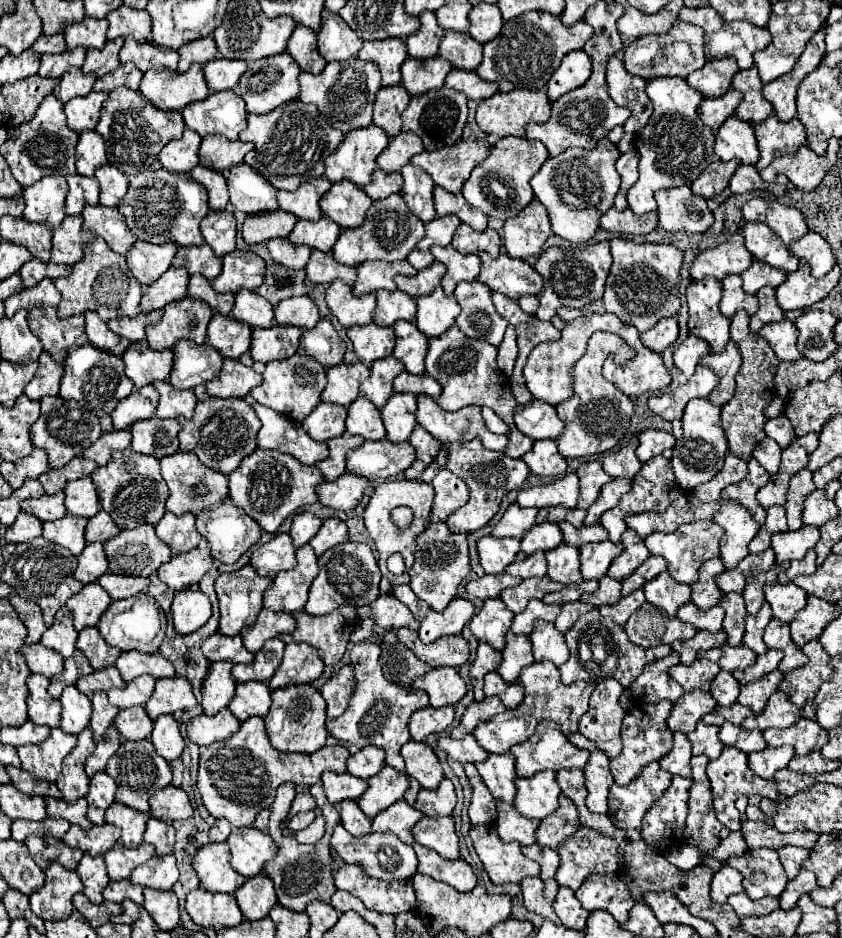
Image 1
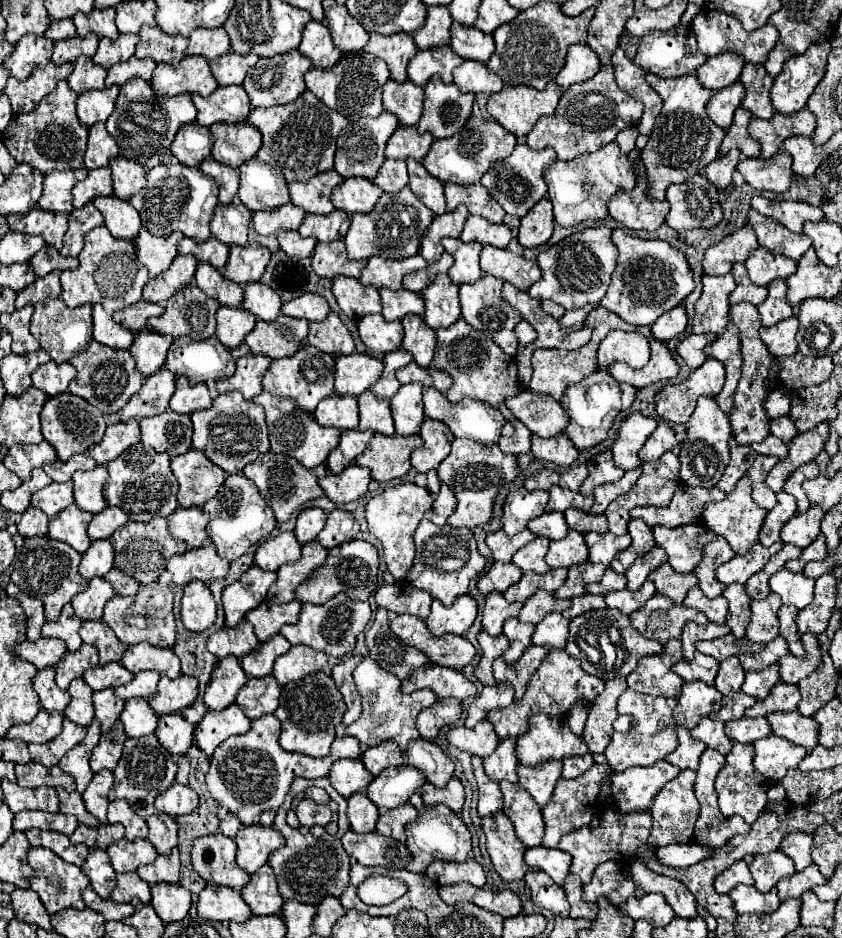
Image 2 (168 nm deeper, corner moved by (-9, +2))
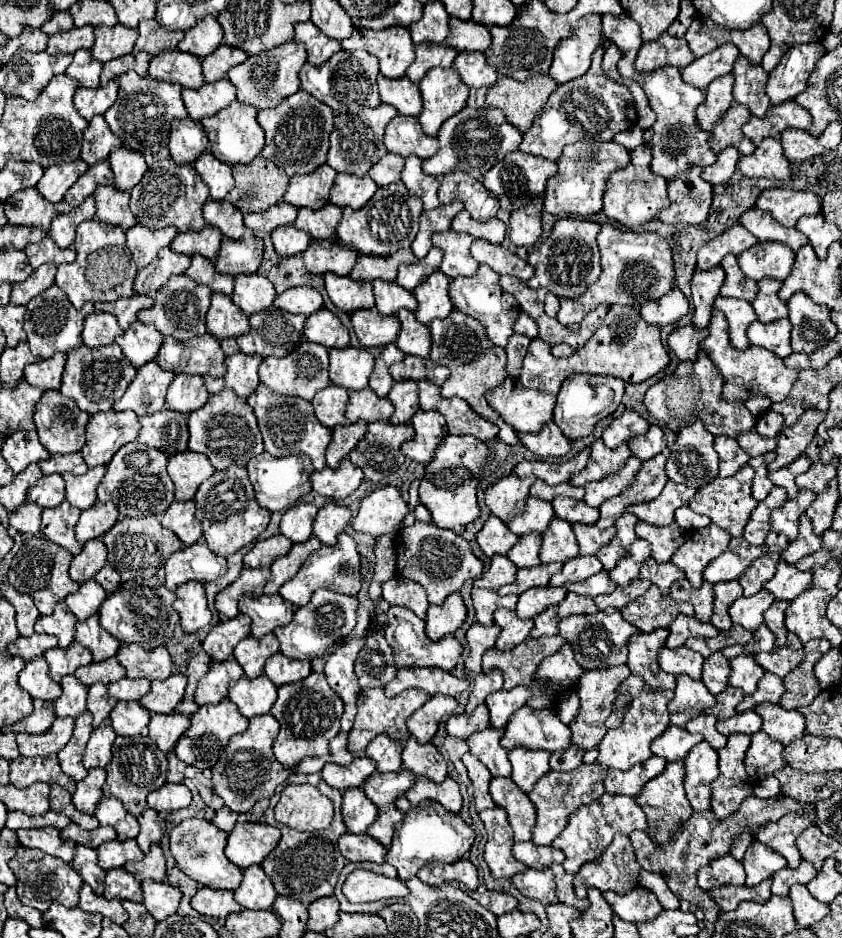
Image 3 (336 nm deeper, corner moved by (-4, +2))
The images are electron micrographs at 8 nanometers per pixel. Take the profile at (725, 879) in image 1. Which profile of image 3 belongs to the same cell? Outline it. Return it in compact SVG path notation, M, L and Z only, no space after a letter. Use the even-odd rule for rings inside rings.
M732 855L718 857L698 871L698 885L706 891L720 885L744 885L744 881L746 875L742 863L736 861Z

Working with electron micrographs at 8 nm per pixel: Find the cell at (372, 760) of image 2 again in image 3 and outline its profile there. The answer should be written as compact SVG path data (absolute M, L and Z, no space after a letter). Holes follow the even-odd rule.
M378 735L370 741L366 755L376 761L376 771L380 773L402 769L402 743L392 741L388 735Z

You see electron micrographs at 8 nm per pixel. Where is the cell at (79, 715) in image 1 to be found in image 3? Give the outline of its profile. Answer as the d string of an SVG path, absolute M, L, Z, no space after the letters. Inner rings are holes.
M66 675L60 681L62 697L54 701L54 711L58 717L72 717L76 719L86 711L86 697L88 687L82 685L74 675Z

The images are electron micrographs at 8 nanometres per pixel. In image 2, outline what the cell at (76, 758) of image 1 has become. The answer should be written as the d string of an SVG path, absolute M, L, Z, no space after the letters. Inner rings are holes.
M93 719L87 727L87 735L85 739L73 747L69 753L63 755L63 759L59 761L59 767L63 773L71 775L75 785L77 785L77 791L83 793L93 777L93 771L89 767L89 757L91 757L91 751L95 749L95 745L99 743L99 737L101 737L101 731L99 731L99 721Z

